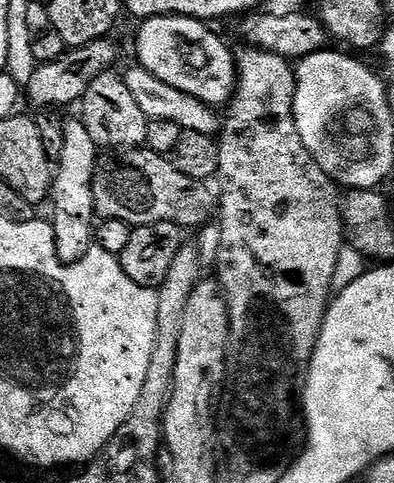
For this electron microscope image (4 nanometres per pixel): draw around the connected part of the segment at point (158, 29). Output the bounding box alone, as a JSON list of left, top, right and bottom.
[136,17,236,107]

